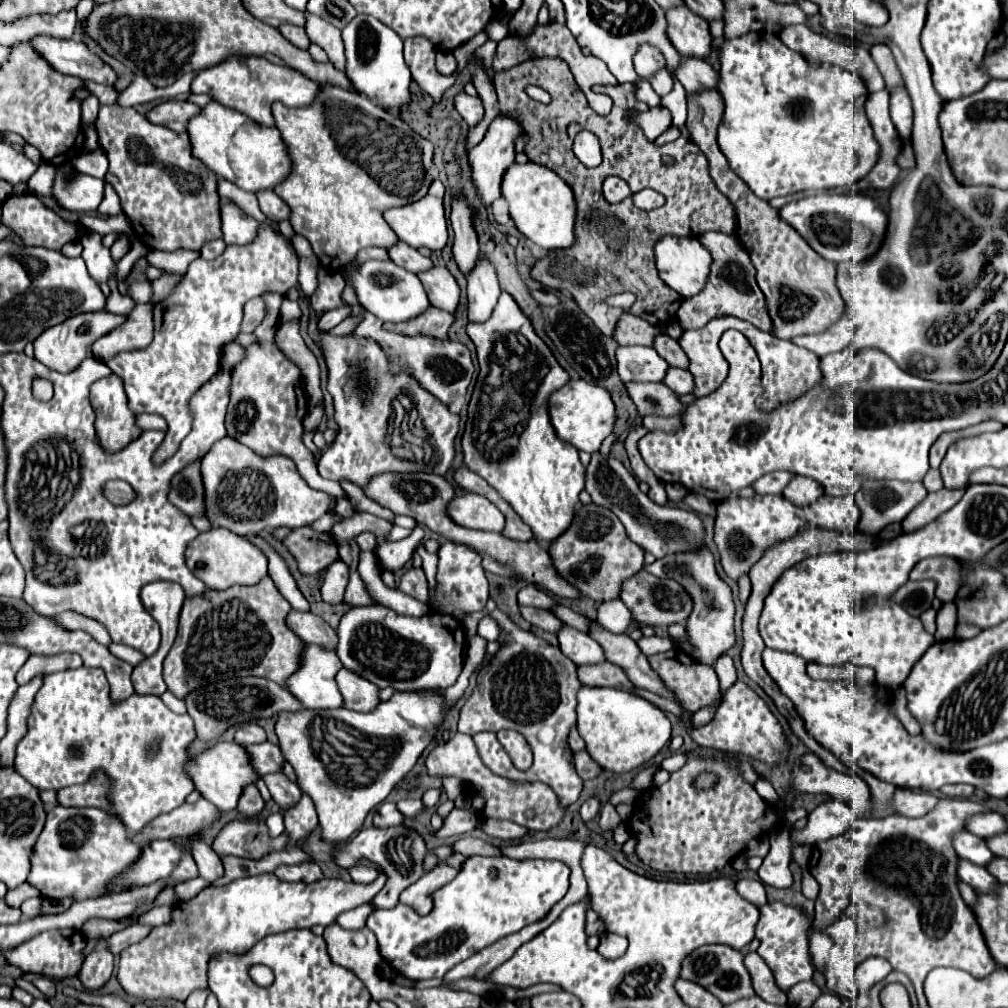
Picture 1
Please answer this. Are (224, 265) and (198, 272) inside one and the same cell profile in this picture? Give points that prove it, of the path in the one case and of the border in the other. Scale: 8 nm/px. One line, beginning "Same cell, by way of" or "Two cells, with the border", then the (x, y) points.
Same cell, by way of (215, 274)

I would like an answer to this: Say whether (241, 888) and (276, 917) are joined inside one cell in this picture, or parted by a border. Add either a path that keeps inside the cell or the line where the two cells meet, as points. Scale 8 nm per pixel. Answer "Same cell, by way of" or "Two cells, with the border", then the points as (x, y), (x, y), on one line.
Same cell, by way of (250, 911)

